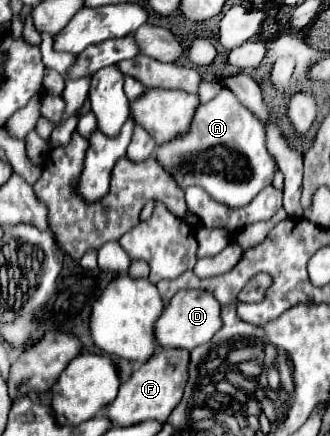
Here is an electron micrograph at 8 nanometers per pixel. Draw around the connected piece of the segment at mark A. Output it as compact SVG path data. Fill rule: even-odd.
M229 89L205 105L199 105L187 135L177 137L157 151L159 163L181 187L199 185L215 201L229 207L245 207L273 180L275 161L265 147L265 129Z

